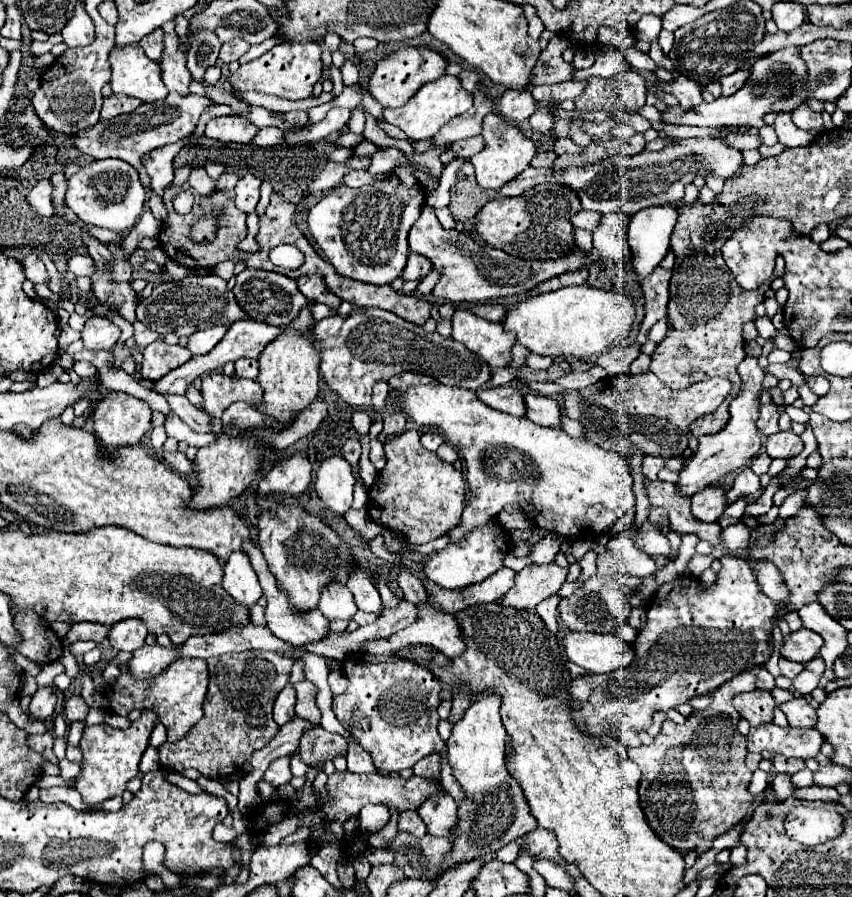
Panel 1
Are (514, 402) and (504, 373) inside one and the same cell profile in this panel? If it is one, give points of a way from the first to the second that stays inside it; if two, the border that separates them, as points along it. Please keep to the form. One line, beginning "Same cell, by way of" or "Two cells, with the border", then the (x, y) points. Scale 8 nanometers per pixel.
Two cells, with the border (486, 387), (490, 388), (514, 383)

